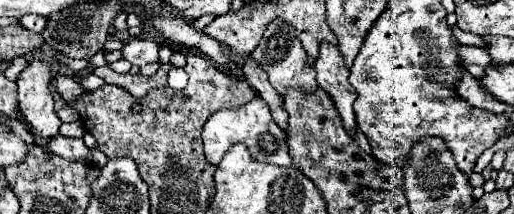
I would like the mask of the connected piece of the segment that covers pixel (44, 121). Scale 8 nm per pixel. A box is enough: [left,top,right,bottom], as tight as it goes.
[16,59,62,151]

